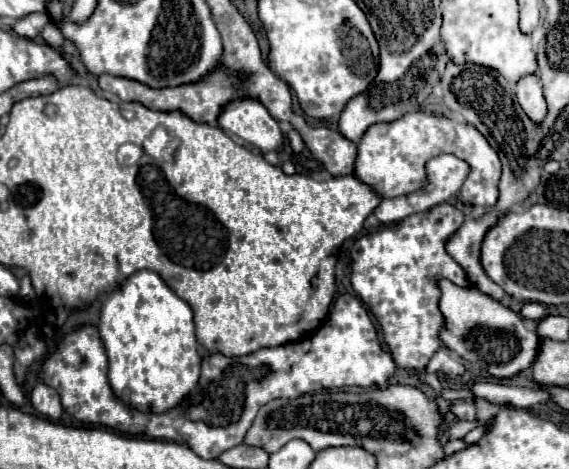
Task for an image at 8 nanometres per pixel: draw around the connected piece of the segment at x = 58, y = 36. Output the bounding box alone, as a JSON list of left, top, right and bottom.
[42,23,64,47]

